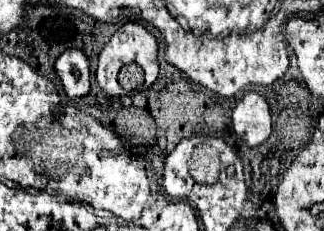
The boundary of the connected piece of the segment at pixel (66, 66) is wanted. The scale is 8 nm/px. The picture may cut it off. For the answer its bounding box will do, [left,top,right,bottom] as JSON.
[54,49,90,99]

